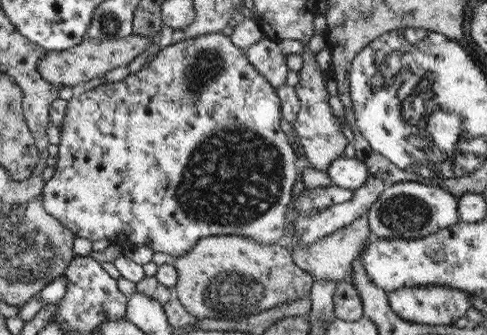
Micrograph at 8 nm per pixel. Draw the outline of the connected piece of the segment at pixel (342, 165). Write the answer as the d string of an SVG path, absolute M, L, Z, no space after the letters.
M349 153L334 159L325 173L333 185L350 190L361 187L370 177L362 161L351 157Z

